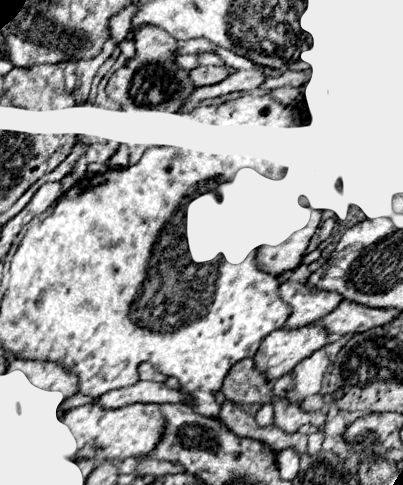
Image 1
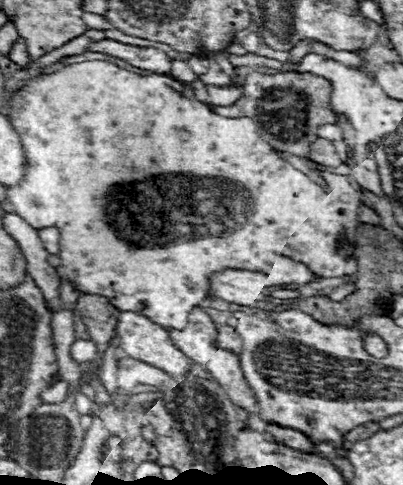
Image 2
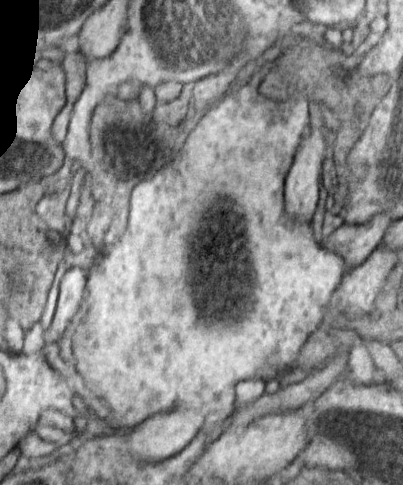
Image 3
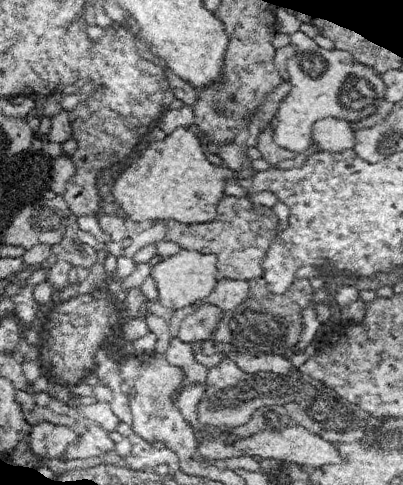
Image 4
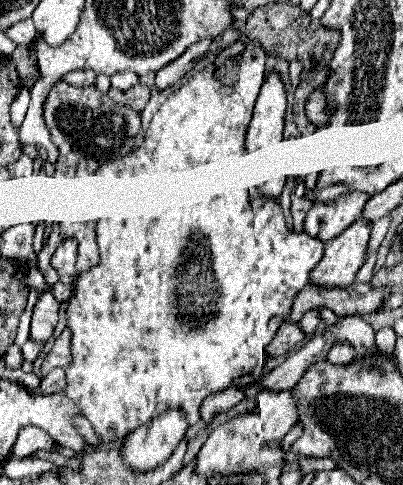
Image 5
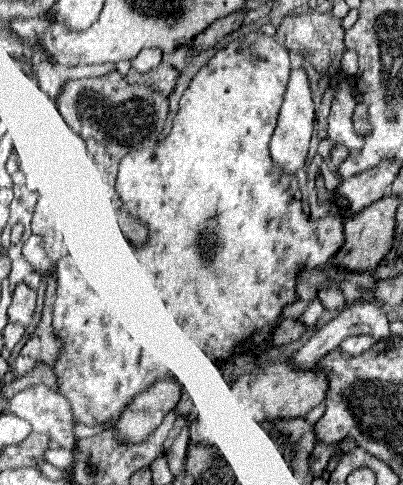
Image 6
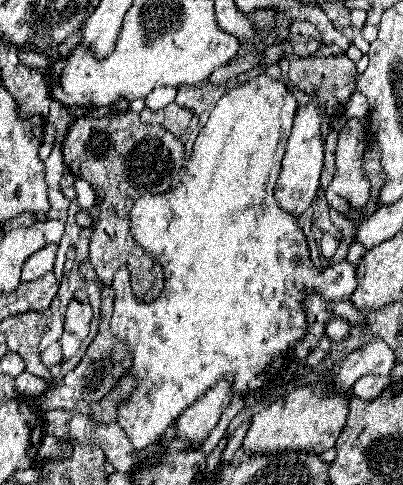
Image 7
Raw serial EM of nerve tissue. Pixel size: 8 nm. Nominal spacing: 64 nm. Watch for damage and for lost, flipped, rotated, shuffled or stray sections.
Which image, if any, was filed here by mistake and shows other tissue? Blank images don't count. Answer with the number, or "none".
4

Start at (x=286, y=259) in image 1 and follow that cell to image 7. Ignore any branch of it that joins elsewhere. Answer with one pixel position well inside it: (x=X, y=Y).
(x=296, y=188)

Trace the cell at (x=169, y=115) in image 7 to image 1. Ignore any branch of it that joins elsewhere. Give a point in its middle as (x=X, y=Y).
(x=209, y=76)

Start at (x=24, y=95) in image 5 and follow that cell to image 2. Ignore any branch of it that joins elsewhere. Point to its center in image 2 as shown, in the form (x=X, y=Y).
(x=302, y=48)

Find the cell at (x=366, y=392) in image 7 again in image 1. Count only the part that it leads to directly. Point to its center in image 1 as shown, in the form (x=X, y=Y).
(x=265, y=415)

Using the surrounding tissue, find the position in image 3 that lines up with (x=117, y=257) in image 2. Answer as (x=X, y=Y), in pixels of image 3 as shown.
(x=268, y=323)

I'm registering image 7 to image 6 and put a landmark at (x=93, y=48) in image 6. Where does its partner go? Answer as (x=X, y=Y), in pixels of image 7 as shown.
(x=105, y=90)

